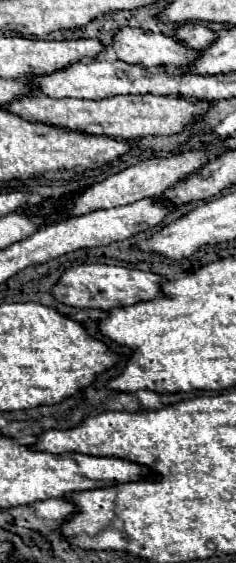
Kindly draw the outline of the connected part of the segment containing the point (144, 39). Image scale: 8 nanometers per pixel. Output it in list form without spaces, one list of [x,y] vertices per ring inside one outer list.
[[[130,26],[116,30],[112,38],[112,48],[118,60],[144,68],[184,66],[190,64],[198,54],[198,50],[188,50],[174,38]]]

